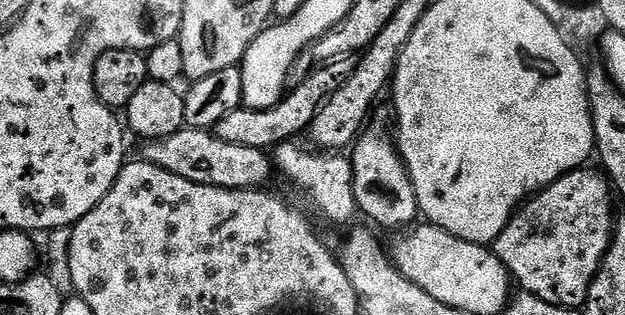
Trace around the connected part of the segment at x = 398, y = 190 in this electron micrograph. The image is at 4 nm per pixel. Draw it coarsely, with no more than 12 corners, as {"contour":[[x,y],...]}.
{"contour":[[375,119],[351,148],[358,212],[389,231],[418,222],[409,170]]}

